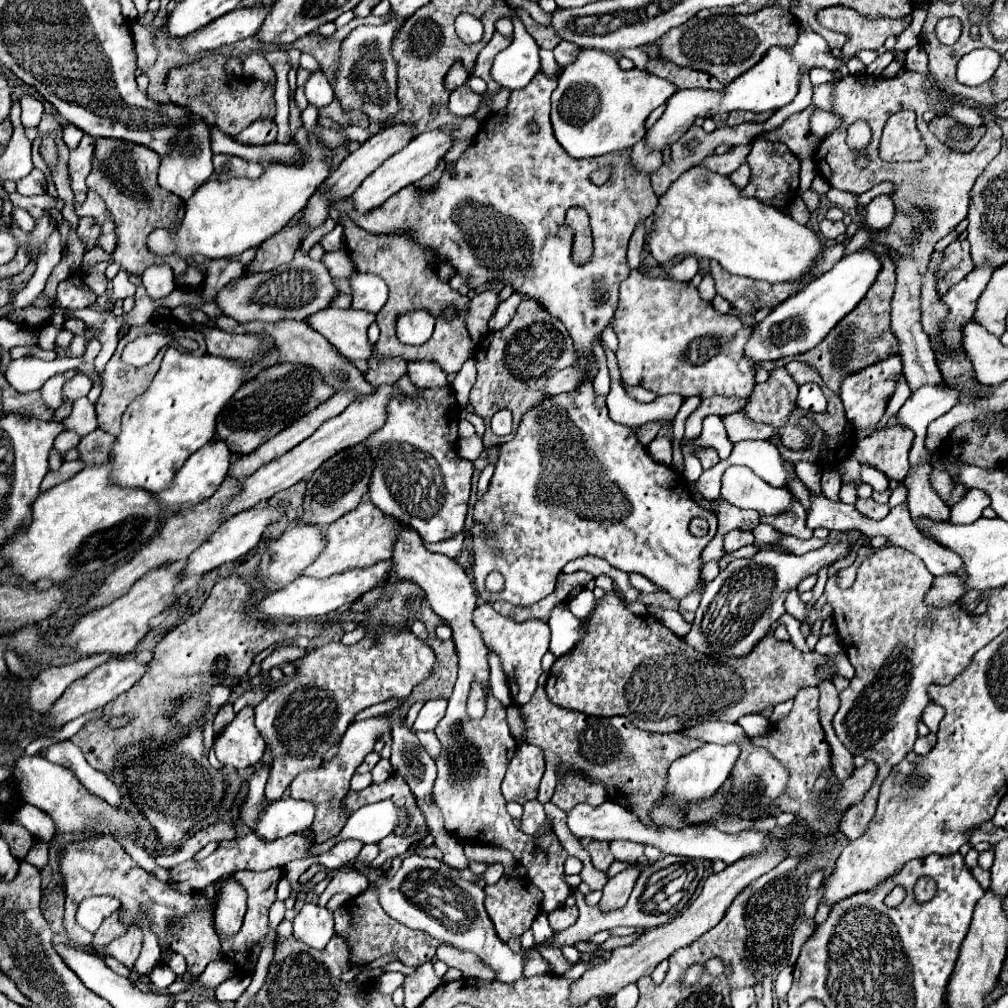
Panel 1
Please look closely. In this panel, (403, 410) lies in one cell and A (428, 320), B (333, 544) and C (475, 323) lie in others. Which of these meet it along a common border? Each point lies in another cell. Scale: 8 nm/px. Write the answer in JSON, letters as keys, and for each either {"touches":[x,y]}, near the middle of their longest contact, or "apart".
{"A":"apart","B":{"touches":[384,512]},"C":"apart"}

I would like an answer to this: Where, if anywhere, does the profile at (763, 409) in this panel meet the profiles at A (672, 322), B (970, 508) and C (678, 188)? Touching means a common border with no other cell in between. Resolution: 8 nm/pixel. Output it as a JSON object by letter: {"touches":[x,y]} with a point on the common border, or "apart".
{"A":{"touches":[752,392]},"B":"apart","C":"apart"}

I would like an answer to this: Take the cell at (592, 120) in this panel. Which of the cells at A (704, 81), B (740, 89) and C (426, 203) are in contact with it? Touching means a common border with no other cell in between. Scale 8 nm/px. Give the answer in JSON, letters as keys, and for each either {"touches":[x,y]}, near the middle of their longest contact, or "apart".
{"A":{"touches":[663,78]},"B":{"touches":[672,95]},"C":{"touches":[560,143]}}

